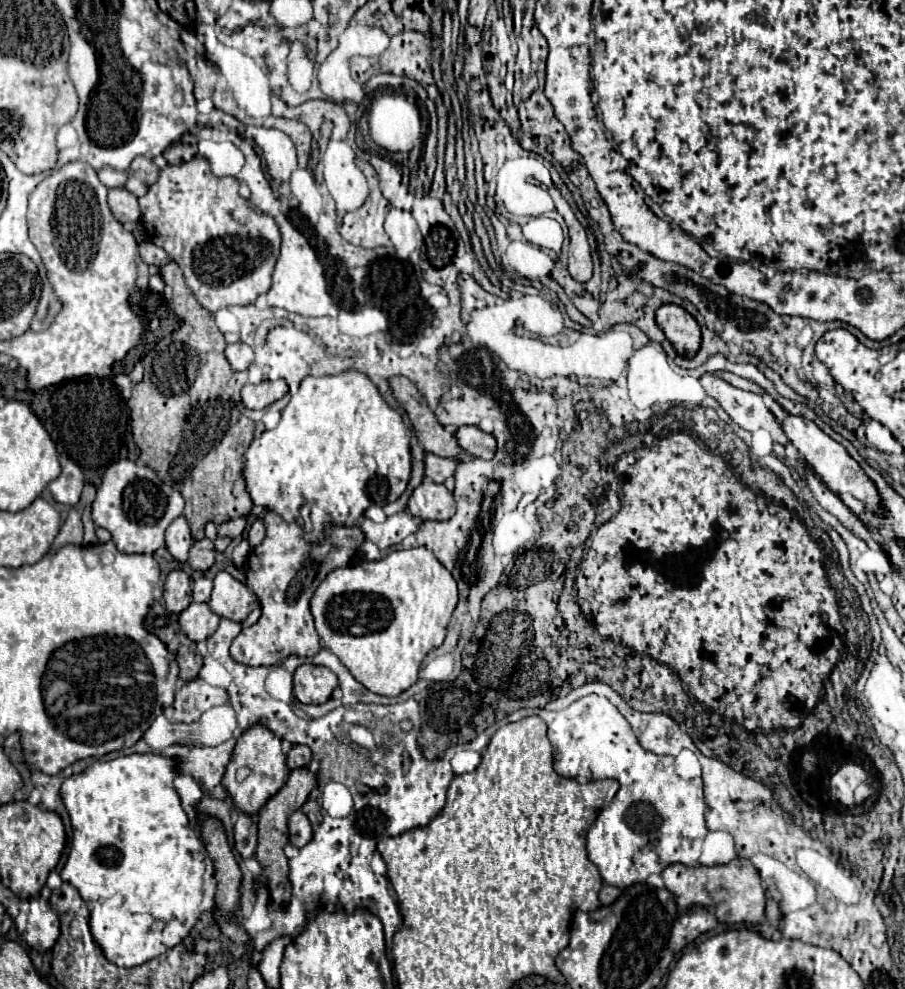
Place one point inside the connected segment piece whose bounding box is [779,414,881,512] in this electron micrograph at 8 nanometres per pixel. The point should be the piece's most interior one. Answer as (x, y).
(838, 471)

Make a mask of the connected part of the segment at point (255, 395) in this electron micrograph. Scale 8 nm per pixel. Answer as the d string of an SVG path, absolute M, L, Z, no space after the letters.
M281 378L279 380L263 380L261 384L253 386L253 384L247 384L243 390L241 390L241 402L245 404L245 408L253 408L253 410L263 410L265 406L273 404L275 400L283 398L285 394L289 392L289 386L287 382L283 382Z

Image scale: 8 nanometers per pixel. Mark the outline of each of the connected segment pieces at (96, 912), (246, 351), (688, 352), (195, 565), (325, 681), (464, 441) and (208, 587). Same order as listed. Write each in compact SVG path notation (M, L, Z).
M131 754L131 756L119 756L115 760L109 762L93 762L85 772L75 774L71 778L67 778L61 786L61 798L67 806L67 812L71 816L71 828L73 828L73 840L71 840L71 850L69 850L69 858L61 870L61 878L63 882L73 884L81 898L85 900L85 904L89 906L91 912L91 934L95 938L95 942L101 946L103 954L107 956L107 960L111 960L117 966L123 968L133 968L139 964L145 964L161 954L165 954L167 950L171 950L173 946L177 946L179 942L183 942L183 938L191 932L191 928L197 924L199 916L201 916L201 900L203 900L203 874L205 874L205 856L207 850L201 842L201 838L197 836L197 832L193 830L185 810L181 808L181 800L173 788L173 778L175 778L175 764L169 758L157 756L157 754Z
M235 342L235 344L229 344L227 350L225 350L225 356L231 364L231 368L235 372L241 372L241 370L247 370L251 364L253 364L253 350L251 346L247 346L245 342Z
M663 304L655 312L657 326L663 330L667 340L673 344L677 354L691 358L697 354L701 344L701 328L697 320L677 304Z
M209 538L197 540L189 550L189 566L197 572L207 572L215 562L215 548Z
M303 664L295 670L295 698L303 704L323 704L337 686L337 676L325 666Z
M461 426L455 434L459 446L469 452L475 458L483 458L483 460L491 460L495 456L497 450L497 442L491 434L485 434L483 430L479 430L477 426Z
M199 576L193 580L193 600L195 602L209 602L213 590L213 580L207 576Z

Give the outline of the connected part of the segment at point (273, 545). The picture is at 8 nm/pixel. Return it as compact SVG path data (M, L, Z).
M267 510L267 514L263 516L263 522L267 528L265 540L259 546L251 548L245 566L239 568L247 576L247 586L251 586L251 590L257 594L257 598L261 602L261 618L257 620L257 624L253 624L251 628L243 628L241 634L231 644L231 656L237 662L243 662L247 666L273 666L277 662L287 660L289 656L307 656L309 658L321 650L319 634L313 626L313 616L309 610L311 596L317 590L317 586L323 582L323 578L327 574L331 574L333 570L347 566L351 556L355 556L359 546L365 542L365 534L361 532L359 526L331 524L325 528L325 538L321 542L309 544L305 540L305 530L301 524L297 524L297 522L289 524L273 510Z

